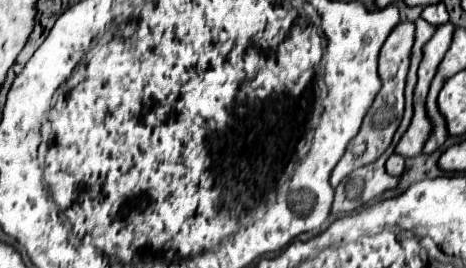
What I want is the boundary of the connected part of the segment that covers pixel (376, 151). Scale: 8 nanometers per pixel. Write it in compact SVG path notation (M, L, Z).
M399 23L393 27L393 31L387 35L381 51L379 51L379 77L381 77L381 89L375 95L375 101L371 105L371 109L367 111L367 115L363 117L361 123L361 131L349 141L345 155L341 157L341 161L337 163L337 167L331 171L329 183L333 187L337 187L337 183L349 175L349 171L363 167L365 163L373 163L373 159L377 159L391 143L393 133L397 131L401 117L403 117L403 89L405 89L405 75L409 69L409 53L413 47L413 23Z

